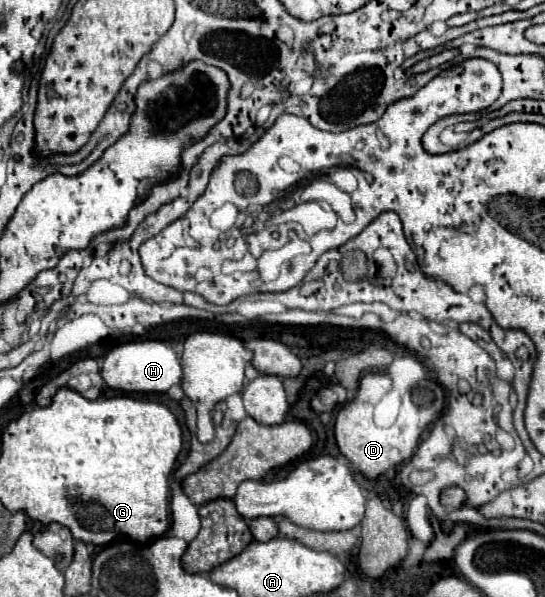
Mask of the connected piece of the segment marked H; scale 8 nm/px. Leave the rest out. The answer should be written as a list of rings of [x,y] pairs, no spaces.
[[[135,341],[125,343],[107,353],[101,367],[101,377],[111,389],[127,393],[165,393],[171,385],[181,381],[181,365],[177,353],[163,341]]]

